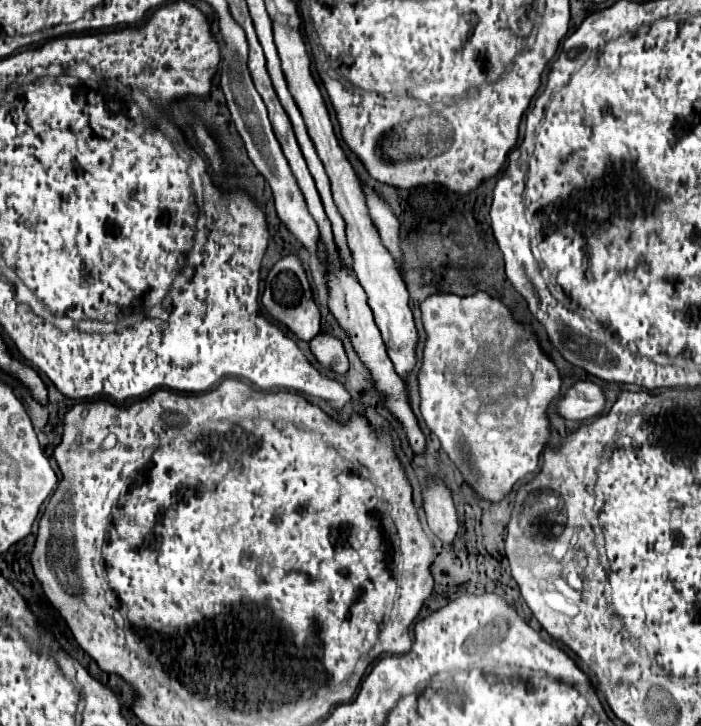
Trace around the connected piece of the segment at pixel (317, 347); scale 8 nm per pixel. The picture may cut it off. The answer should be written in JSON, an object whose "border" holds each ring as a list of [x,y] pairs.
{"border":[[[320,333],[310,341],[310,349],[316,355],[316,359],[322,363],[322,367],[332,369],[336,375],[342,375],[348,371],[348,357],[338,337]]]}

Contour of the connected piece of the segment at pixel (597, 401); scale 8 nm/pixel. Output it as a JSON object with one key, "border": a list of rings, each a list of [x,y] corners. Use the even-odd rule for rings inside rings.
{"border":[[[592,381],[576,383],[558,403],[558,413],[564,419],[584,421],[602,413],[606,407],[604,391]]]}

